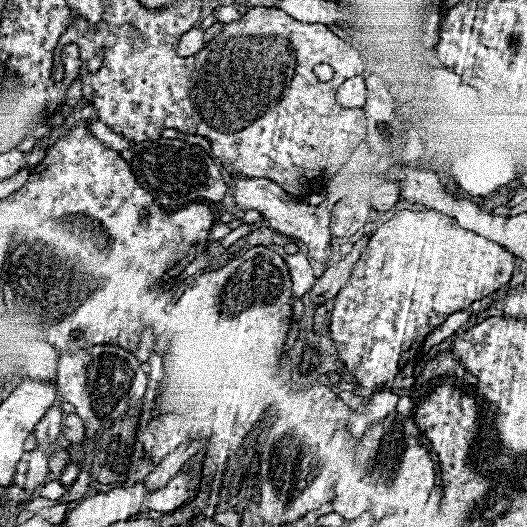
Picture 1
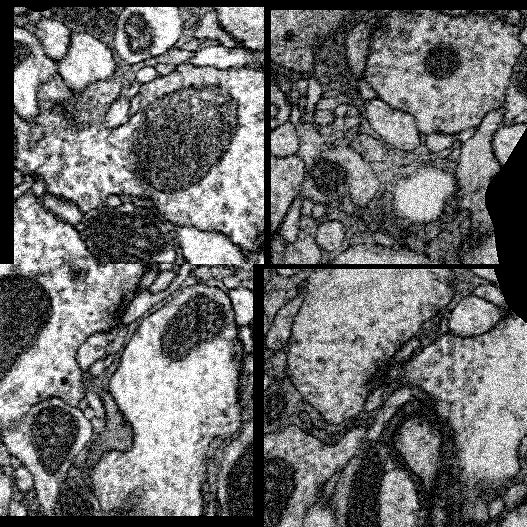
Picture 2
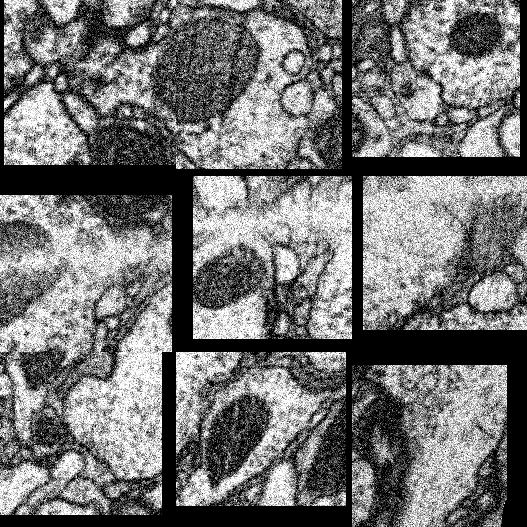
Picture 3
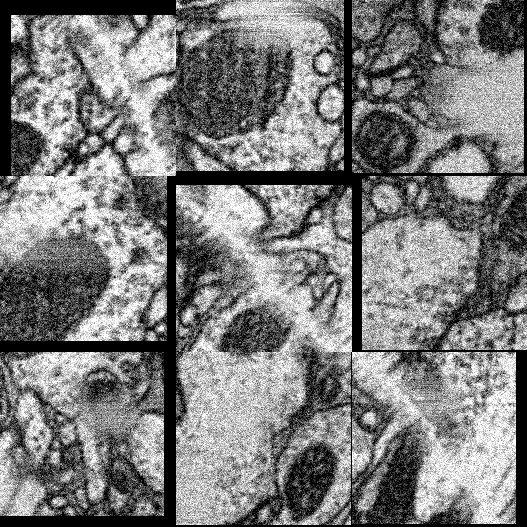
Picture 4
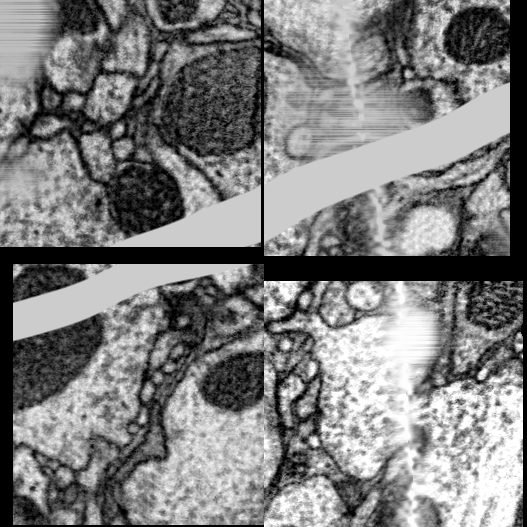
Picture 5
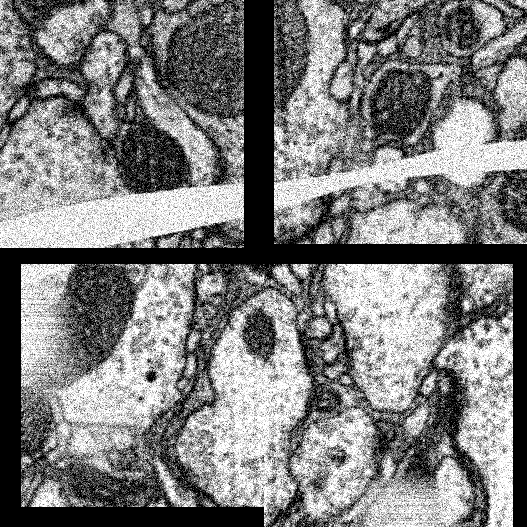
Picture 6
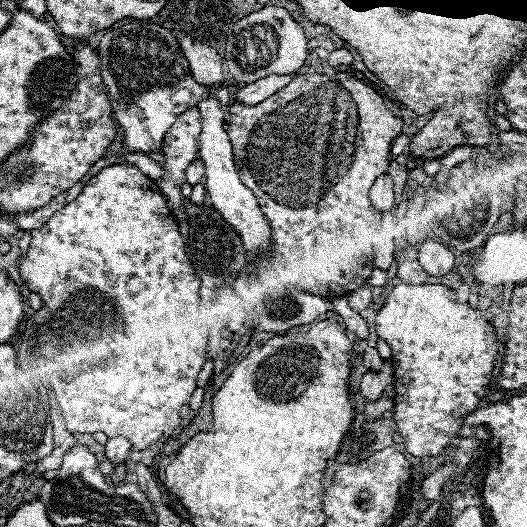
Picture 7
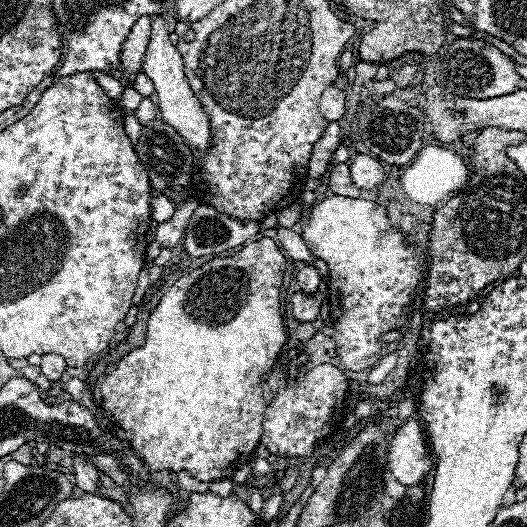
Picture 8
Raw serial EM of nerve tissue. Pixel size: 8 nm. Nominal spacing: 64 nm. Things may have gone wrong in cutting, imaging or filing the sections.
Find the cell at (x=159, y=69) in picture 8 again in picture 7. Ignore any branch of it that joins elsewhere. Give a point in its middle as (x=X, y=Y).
(x=237, y=204)

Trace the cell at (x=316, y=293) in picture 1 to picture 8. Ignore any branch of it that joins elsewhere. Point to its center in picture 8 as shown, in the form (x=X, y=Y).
(x=306, y=310)

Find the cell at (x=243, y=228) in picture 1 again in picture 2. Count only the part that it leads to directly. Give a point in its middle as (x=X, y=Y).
(x=165, y=278)

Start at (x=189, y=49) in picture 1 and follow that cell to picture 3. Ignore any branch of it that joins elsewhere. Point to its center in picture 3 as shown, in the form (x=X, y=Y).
(x=135, y=38)

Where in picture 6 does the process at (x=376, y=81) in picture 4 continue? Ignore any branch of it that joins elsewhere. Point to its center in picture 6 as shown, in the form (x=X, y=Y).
(x=387, y=47)

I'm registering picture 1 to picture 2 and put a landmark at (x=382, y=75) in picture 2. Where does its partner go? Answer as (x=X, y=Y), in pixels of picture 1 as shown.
(x=459, y=48)

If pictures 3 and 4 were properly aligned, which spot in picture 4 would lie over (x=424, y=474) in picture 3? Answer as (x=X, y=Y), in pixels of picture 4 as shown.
(x=486, y=441)

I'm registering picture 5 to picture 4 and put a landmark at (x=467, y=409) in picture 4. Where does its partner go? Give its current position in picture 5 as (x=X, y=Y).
(x=457, y=467)

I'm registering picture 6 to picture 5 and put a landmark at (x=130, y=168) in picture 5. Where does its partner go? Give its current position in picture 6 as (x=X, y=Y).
(x=132, y=128)

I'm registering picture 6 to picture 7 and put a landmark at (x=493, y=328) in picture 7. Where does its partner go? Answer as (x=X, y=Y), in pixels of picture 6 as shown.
(x=458, y=237)

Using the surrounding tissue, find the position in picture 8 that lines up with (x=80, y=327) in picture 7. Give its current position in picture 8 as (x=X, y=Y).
(x=34, y=239)

